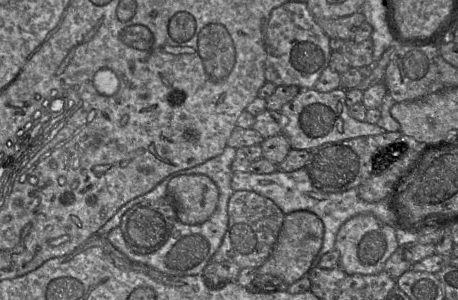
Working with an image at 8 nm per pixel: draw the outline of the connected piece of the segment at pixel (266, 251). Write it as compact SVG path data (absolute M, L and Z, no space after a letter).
M234 191L227 204L227 229L212 261L228 261L241 268L261 267L272 253L285 214L269 198L252 191Z

